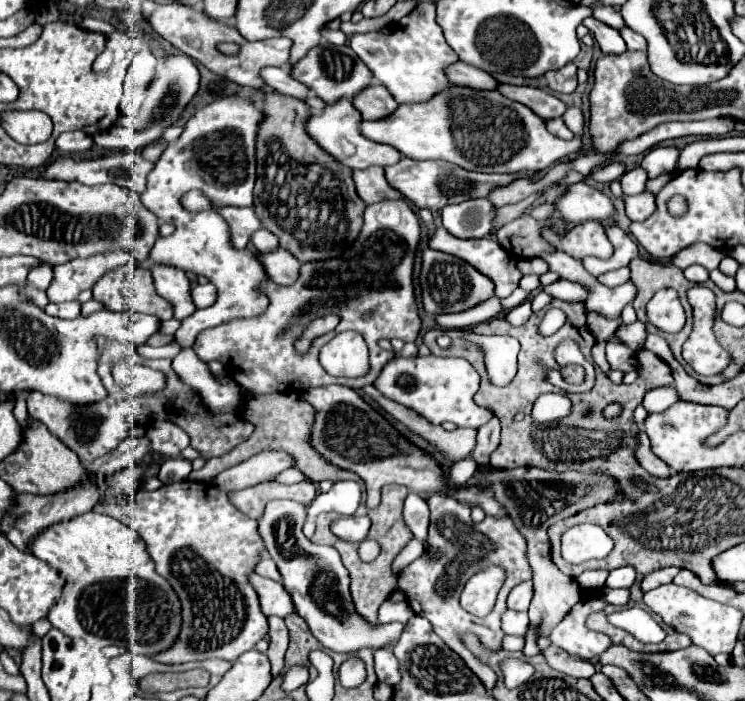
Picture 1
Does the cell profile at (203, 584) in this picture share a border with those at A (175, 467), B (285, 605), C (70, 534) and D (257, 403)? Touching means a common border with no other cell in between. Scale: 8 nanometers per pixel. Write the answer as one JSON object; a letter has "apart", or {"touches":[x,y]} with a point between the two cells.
{"A":{"touches":[175,481]},"B":{"touches":[256,594]},"C":{"touches":[155,572]},"D":{"touches":[199,481]}}

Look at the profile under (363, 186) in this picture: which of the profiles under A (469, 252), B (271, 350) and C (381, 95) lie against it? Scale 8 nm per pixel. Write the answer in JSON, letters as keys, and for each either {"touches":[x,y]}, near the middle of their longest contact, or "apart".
{"A":"apart","B":{"touches":[384,199]},"C":"apart"}

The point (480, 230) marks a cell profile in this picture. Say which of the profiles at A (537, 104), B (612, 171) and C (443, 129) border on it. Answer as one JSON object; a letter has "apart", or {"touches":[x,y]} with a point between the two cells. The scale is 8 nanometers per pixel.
{"A":"apart","B":"apart","C":"apart"}

